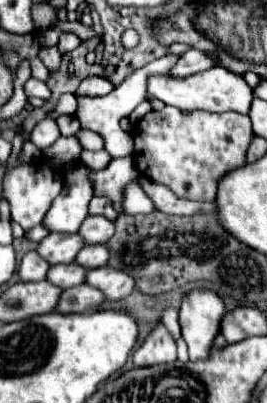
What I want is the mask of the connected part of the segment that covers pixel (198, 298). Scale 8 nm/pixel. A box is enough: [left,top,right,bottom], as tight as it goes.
[180,289,226,359]

